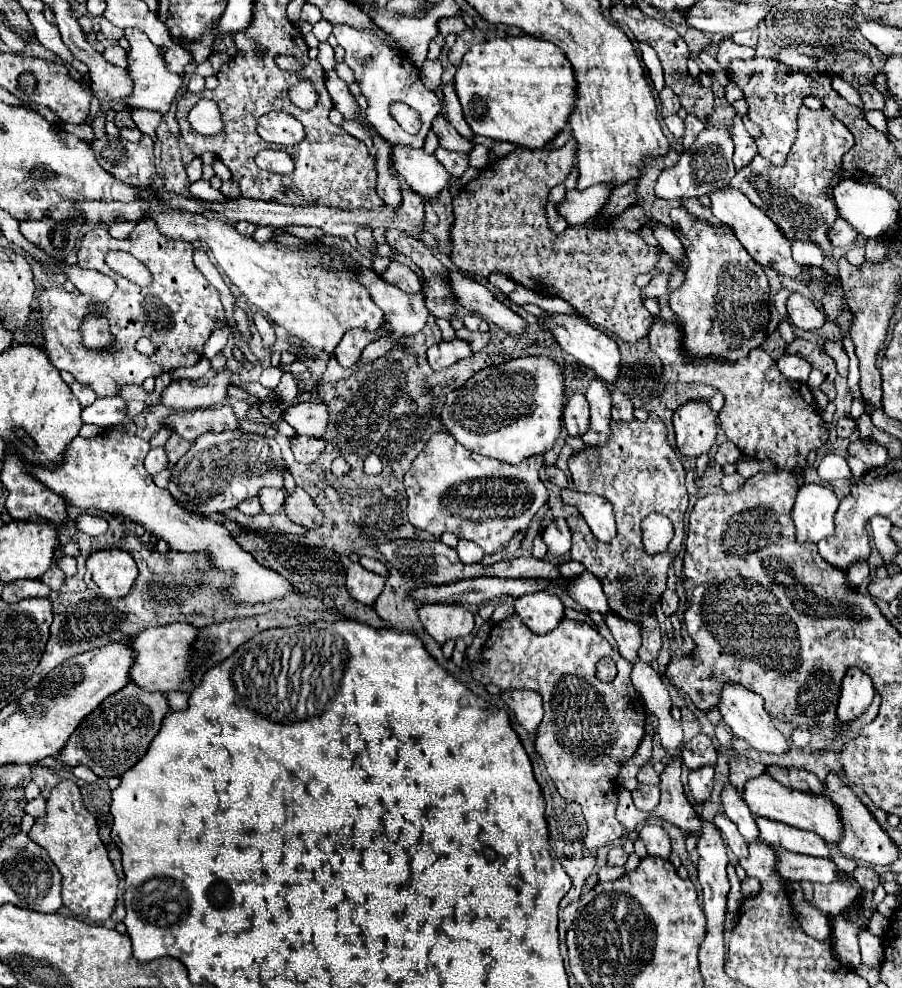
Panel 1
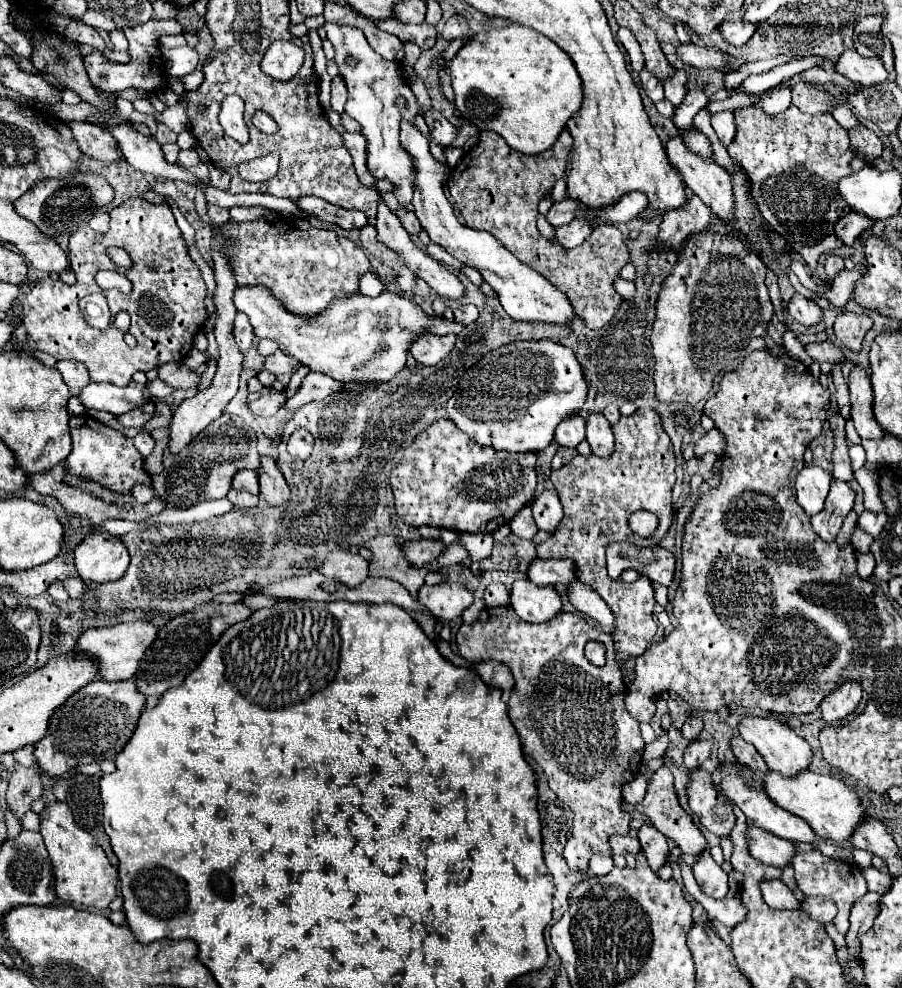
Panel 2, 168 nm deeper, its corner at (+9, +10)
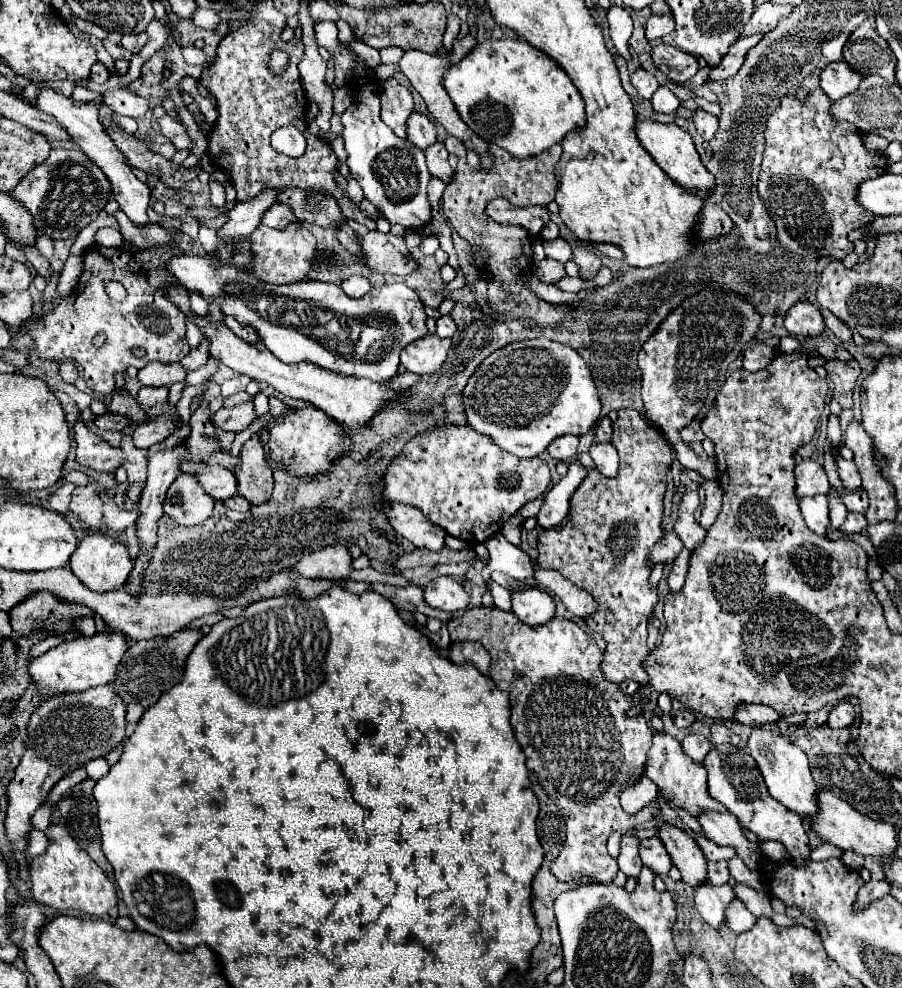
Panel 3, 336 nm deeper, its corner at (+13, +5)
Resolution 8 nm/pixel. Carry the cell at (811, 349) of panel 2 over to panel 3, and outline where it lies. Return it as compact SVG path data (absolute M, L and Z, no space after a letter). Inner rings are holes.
M828 361L826 371L834 383L834 399L842 405L842 409L852 409L852 393L856 379L860 377L860 365L856 361Z

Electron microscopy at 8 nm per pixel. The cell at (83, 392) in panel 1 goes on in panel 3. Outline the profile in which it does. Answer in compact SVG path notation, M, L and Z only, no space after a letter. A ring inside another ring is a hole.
M62 361L60 363L60 377L66 383L74 383L78 379L78 367L72 361Z

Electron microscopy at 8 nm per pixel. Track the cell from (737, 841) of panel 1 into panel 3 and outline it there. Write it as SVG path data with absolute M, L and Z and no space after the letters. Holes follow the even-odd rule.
M664 731L654 733L652 735L652 747L648 751L648 761L644 767L644 773L650 781L654 781L660 789L660 793L670 799L672 803L676 803L680 809L688 811L690 815L700 815L704 811L720 811L726 813L726 807L722 807L722 803L716 803L714 799L710 799L708 789L706 789L706 769L702 763L694 763L684 751L680 741L676 741L674 737L666 735Z

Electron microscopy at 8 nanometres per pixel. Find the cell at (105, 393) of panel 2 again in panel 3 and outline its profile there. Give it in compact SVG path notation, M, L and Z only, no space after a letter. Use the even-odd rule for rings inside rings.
M142 387L138 391L138 403L144 407L168 403L168 387Z

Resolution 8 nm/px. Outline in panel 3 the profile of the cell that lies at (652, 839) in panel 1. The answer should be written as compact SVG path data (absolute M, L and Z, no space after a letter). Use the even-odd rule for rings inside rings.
M658 837L640 841L640 857L642 857L642 863L648 865L656 875L668 875L672 867L672 859Z

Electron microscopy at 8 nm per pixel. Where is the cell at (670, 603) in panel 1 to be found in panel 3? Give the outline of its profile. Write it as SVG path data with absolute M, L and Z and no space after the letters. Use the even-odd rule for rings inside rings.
M670 531L670 533L664 535L662 543L656 543L656 545L652 547L650 561L652 561L654 565L660 563L660 561L672 563L672 561L676 559L676 555L682 551L682 547L684 547L684 543L680 541L680 537L678 537L674 531Z

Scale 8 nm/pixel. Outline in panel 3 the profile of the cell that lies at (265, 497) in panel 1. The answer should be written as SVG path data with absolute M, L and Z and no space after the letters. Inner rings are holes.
M186 459L186 461L182 461L180 473L196 475L198 481L202 483L204 491L216 501L224 501L224 499L236 495L236 477L232 475L232 471L228 471L224 467L210 467L206 463Z

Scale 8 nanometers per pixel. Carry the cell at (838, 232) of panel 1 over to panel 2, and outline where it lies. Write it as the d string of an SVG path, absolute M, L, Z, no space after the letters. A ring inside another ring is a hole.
M848 212L848 214L844 214L844 216L838 220L838 226L834 226L834 232L838 234L838 238L842 238L844 244L850 246L850 244L854 242L854 238L856 238L862 230L870 228L872 224L874 224L874 220L870 220L870 218L862 216L862 214L856 214L856 212Z

